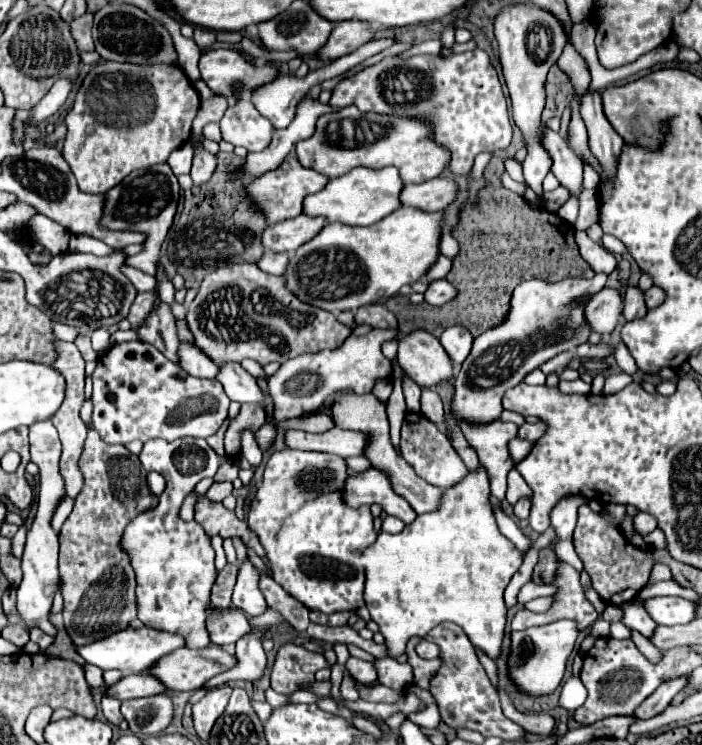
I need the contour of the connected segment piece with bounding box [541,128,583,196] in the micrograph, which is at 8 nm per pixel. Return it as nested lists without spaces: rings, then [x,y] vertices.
[[[545,128],[541,134],[541,146],[553,160],[551,172],[555,174],[555,178],[561,182],[561,186],[571,190],[573,196],[577,196],[583,188],[581,158],[573,150],[569,150],[569,144],[557,132],[549,128]]]

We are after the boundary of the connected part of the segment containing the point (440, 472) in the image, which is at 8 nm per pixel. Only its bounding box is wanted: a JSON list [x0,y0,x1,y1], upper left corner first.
[401,412,467,488]

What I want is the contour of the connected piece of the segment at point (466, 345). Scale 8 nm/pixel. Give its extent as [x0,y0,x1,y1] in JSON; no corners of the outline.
[441,326,473,364]

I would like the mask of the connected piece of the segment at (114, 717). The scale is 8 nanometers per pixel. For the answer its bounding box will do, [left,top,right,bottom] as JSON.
[101,696,123,724]

